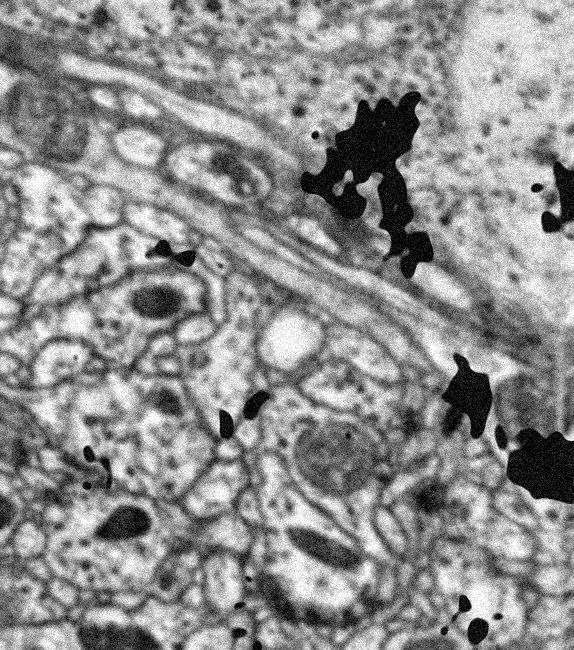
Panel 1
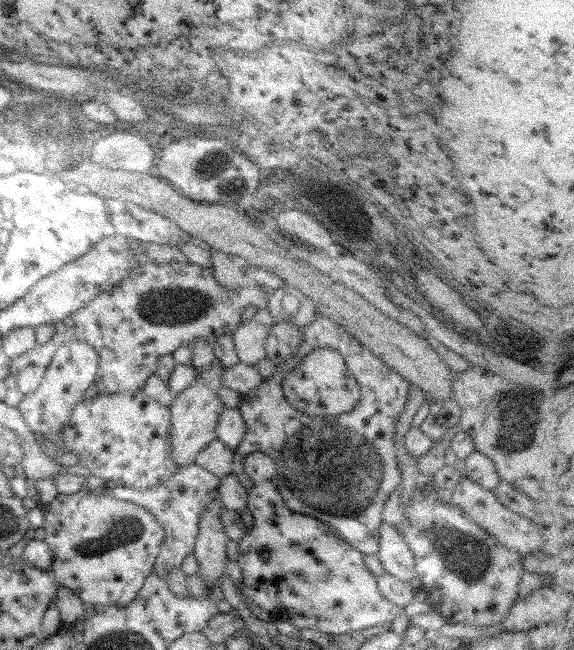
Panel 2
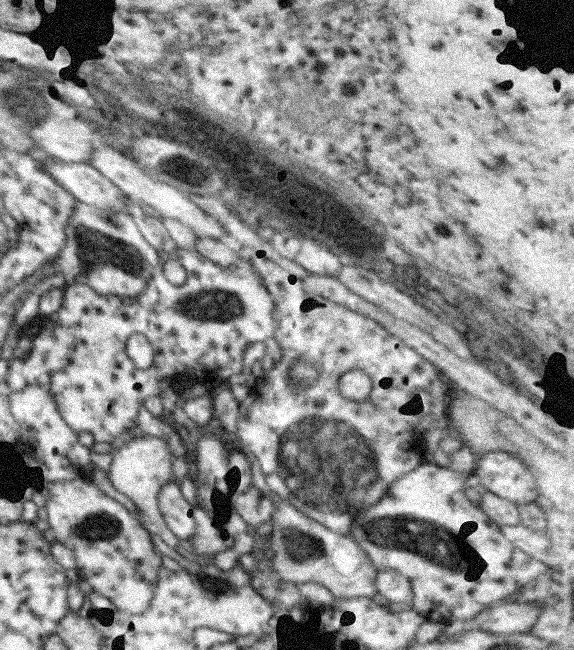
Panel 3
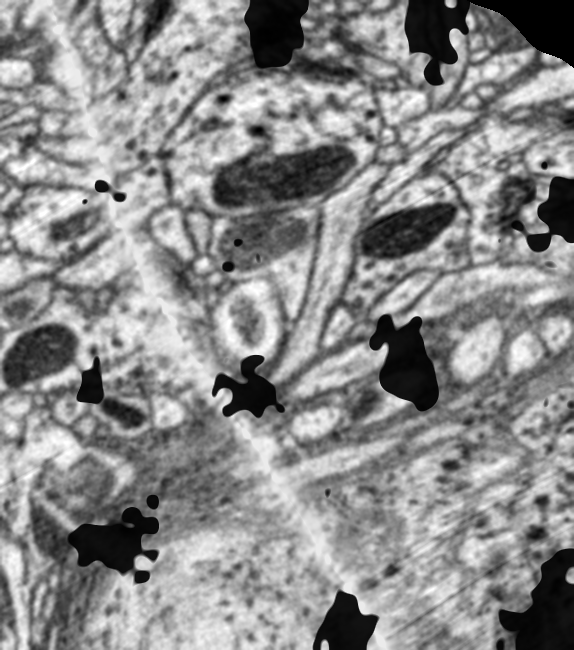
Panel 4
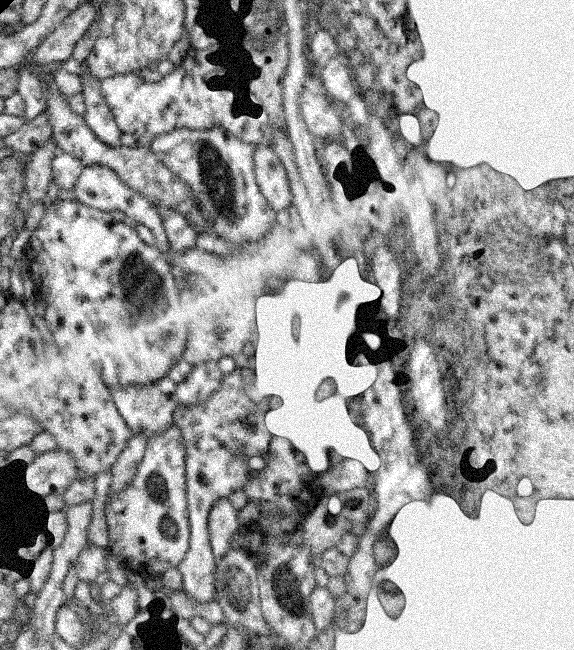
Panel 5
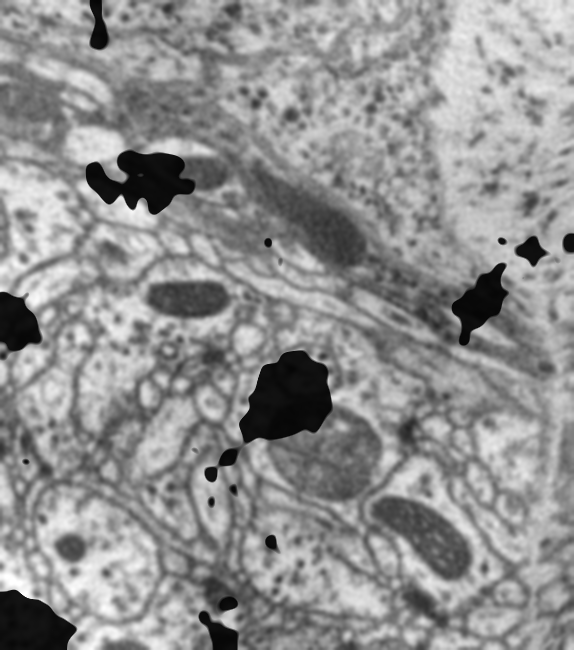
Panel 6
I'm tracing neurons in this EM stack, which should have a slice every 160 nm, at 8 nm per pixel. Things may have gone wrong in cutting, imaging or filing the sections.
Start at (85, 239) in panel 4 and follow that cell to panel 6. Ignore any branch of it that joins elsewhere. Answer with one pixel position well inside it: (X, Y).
(287, 557)

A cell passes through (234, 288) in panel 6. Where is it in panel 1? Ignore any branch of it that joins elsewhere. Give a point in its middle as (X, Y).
(118, 320)

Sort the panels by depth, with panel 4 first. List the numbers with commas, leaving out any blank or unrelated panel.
4, 5, 1, 2, 6, 3

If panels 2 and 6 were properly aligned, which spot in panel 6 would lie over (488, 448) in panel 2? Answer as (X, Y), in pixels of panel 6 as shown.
(493, 453)

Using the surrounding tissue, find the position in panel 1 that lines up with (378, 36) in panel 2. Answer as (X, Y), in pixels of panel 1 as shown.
(378, 32)

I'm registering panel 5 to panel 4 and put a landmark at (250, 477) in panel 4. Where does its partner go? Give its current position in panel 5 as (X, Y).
(437, 385)

